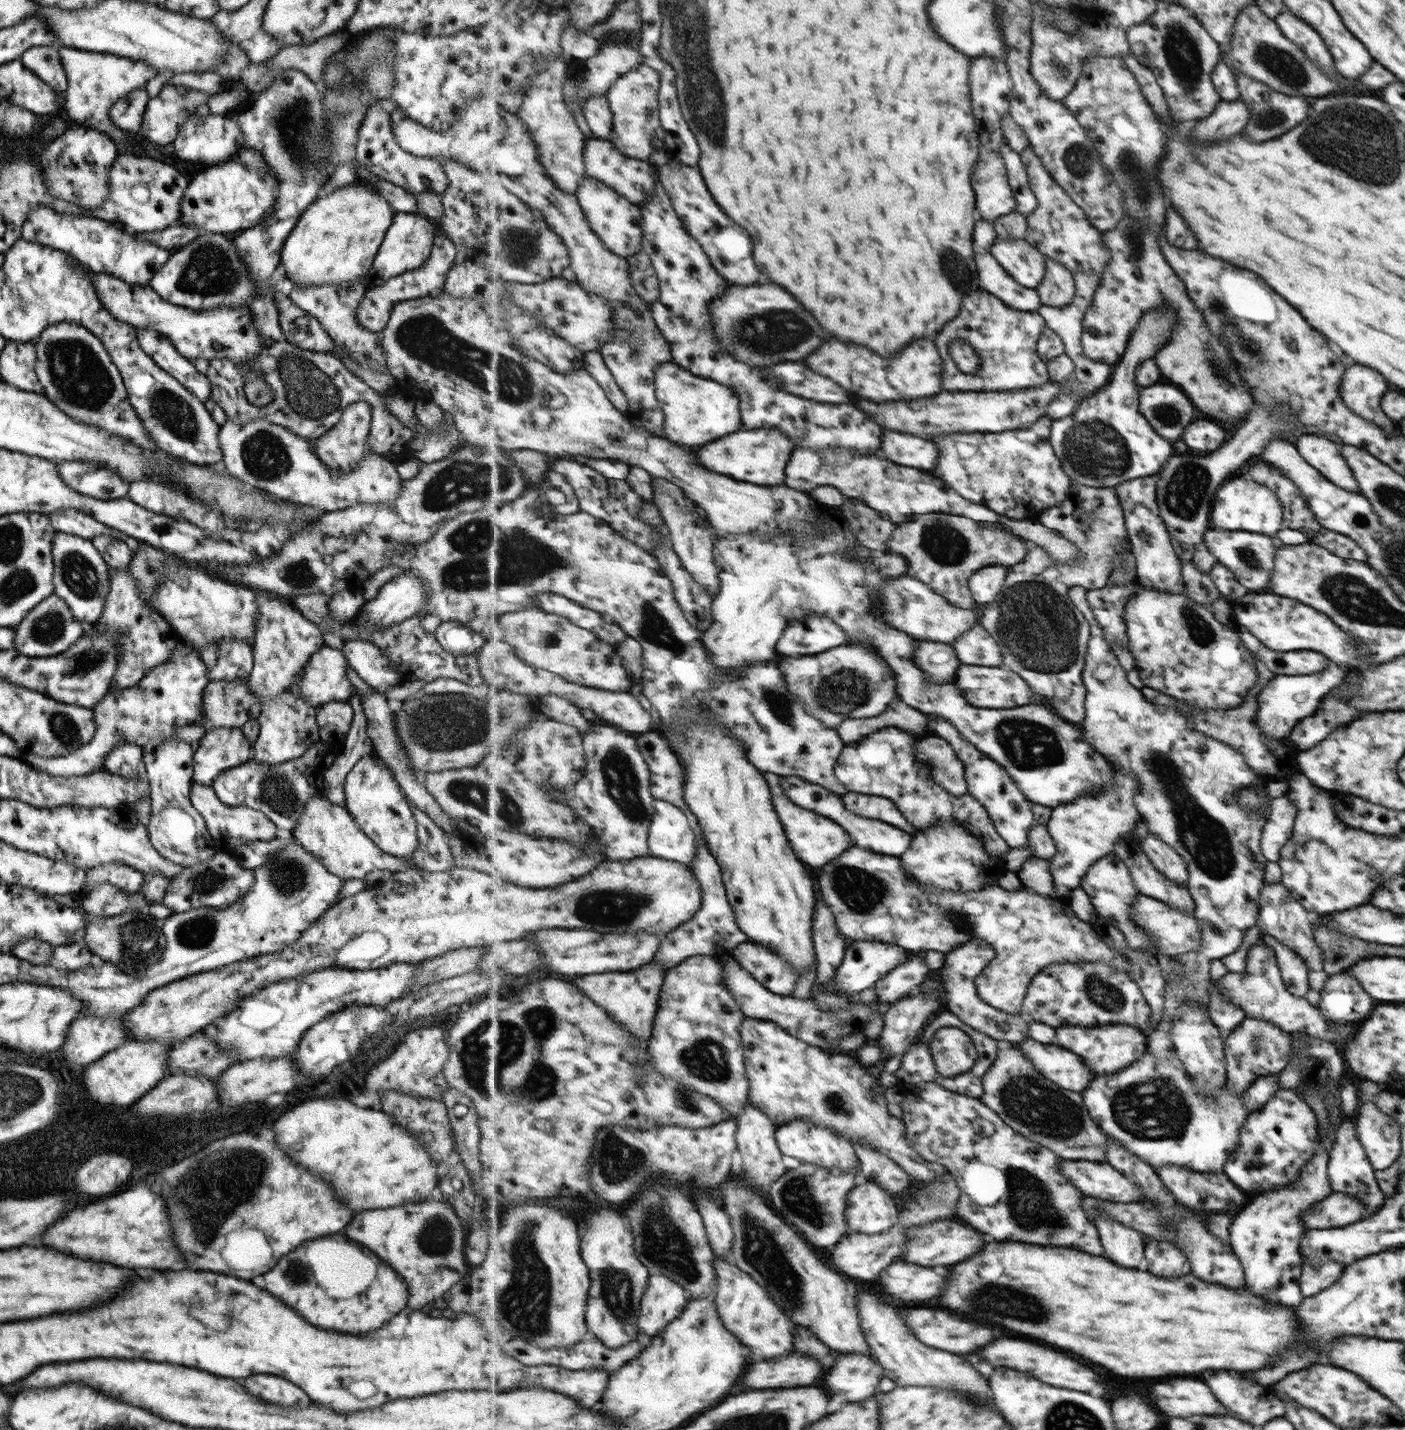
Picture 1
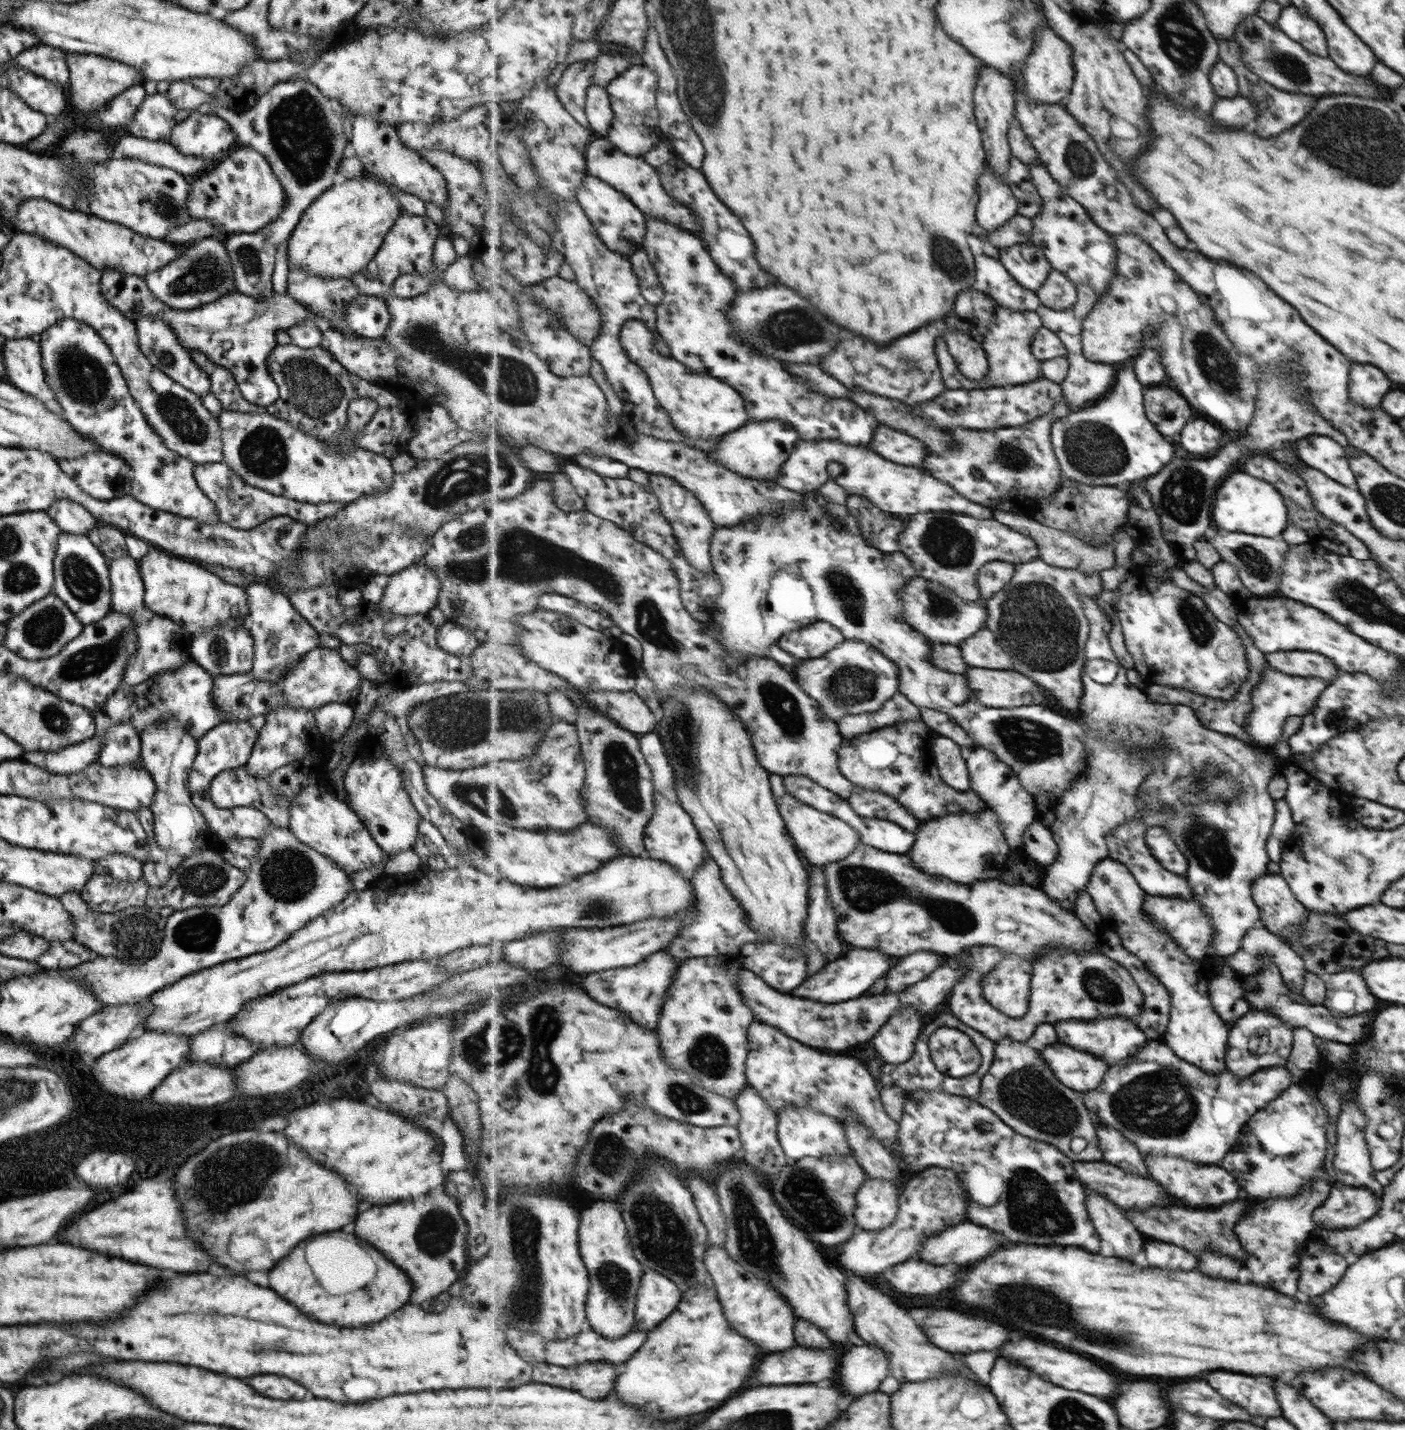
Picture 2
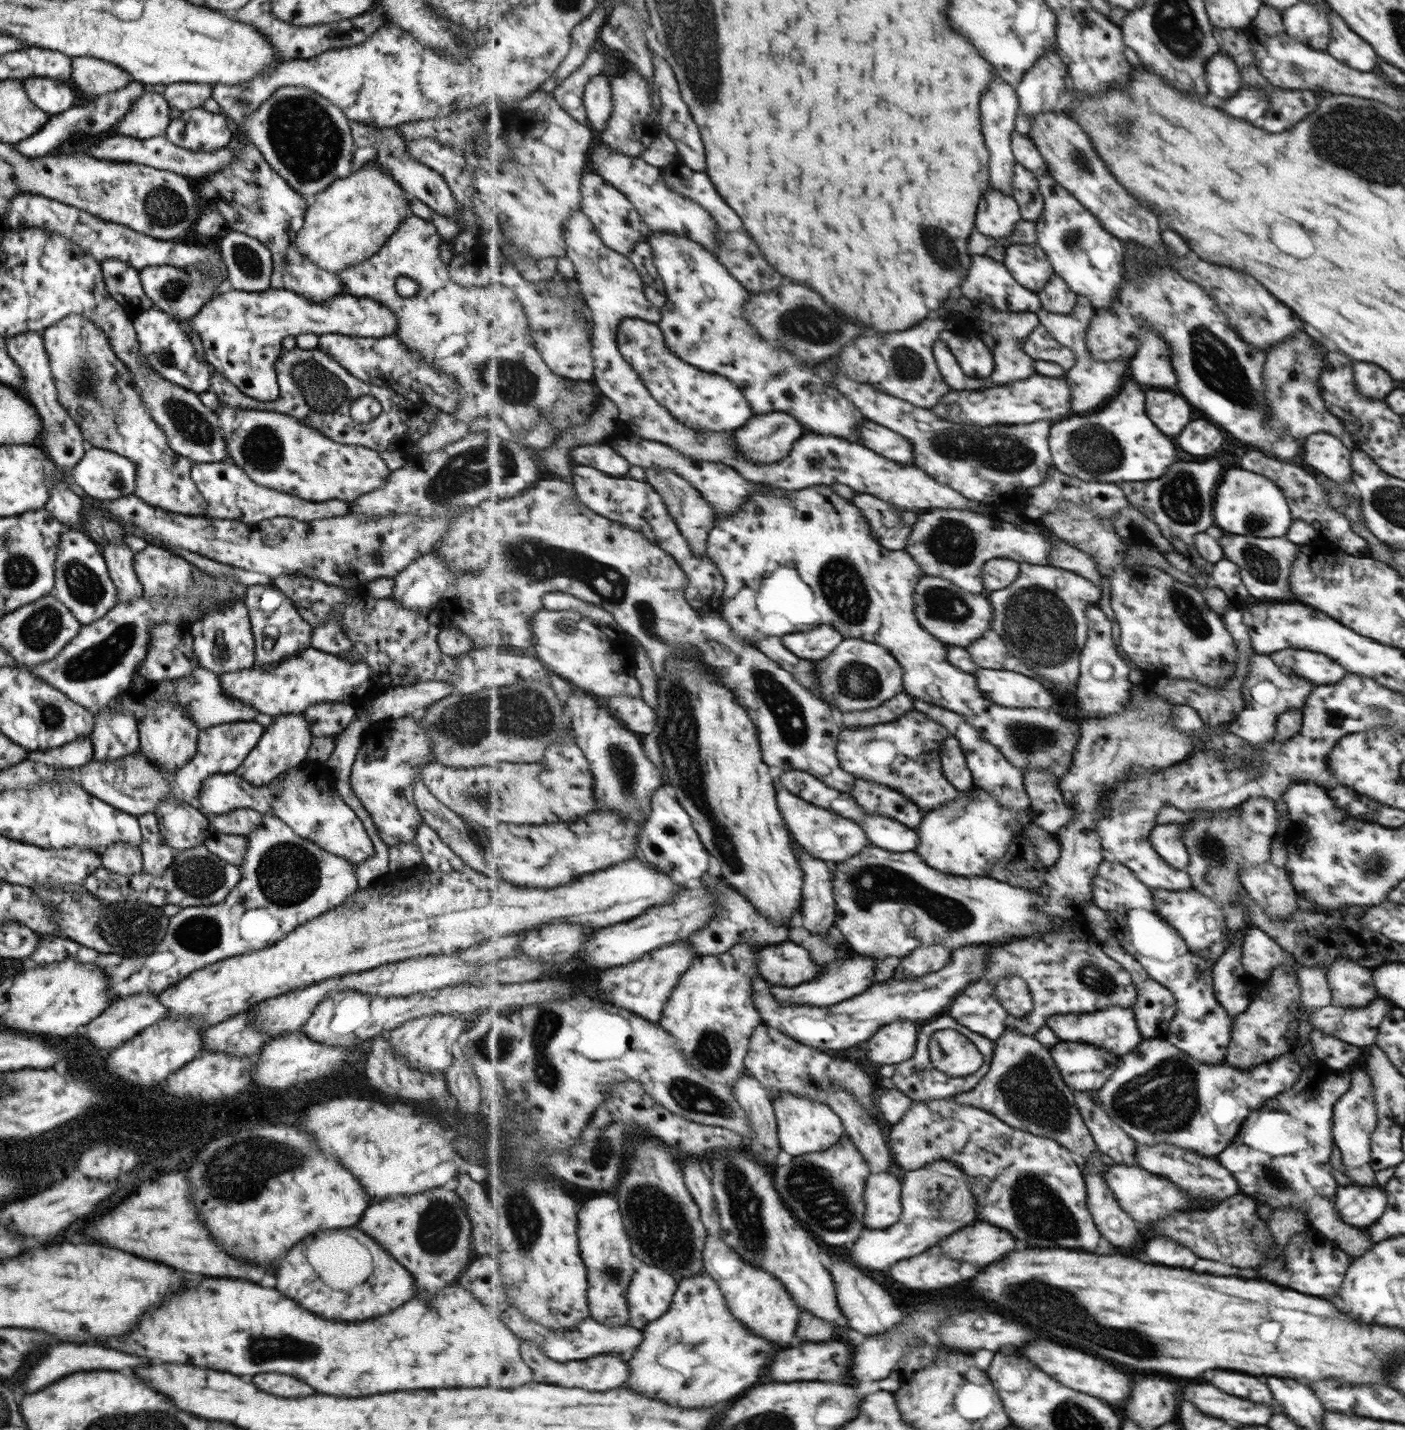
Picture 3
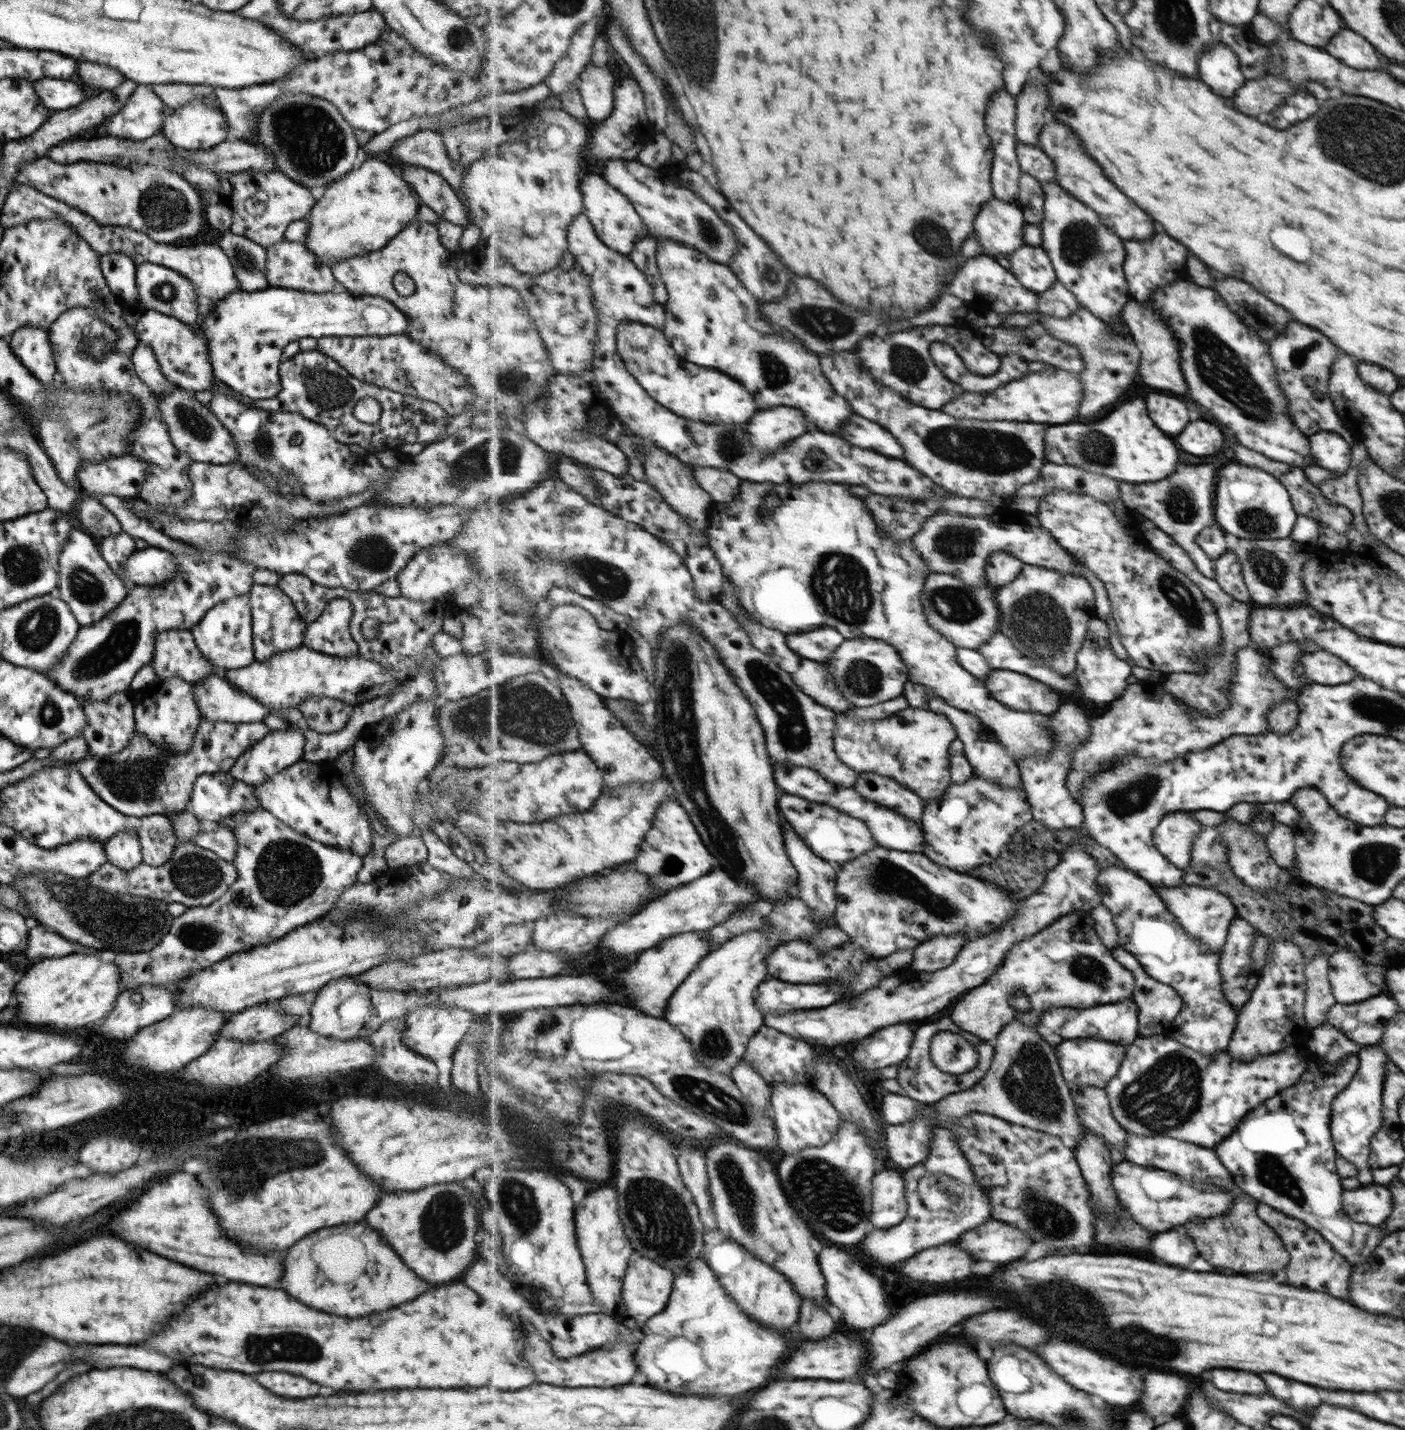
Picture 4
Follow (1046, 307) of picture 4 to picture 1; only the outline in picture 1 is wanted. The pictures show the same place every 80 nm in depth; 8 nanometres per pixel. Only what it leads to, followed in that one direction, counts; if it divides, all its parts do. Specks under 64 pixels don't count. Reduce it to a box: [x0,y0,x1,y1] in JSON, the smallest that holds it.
[1036,257,1076,307]

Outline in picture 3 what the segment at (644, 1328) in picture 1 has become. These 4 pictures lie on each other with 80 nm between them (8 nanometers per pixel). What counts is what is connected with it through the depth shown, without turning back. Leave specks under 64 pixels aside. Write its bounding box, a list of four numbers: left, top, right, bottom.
[629,1262,679,1328]

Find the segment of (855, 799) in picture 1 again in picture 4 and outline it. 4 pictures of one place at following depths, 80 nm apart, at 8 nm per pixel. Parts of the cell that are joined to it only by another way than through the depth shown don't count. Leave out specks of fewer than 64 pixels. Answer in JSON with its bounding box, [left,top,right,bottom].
[855,772,926,822]

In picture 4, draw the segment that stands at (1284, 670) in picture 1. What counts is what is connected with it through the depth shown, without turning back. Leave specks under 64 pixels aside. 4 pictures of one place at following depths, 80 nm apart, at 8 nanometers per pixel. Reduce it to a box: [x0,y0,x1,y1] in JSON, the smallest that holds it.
[1298,651,1357,686]

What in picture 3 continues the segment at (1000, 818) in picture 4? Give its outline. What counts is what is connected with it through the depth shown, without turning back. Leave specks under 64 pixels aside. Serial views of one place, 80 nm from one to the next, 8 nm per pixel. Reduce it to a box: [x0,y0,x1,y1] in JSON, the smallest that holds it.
[915,783,1033,876]

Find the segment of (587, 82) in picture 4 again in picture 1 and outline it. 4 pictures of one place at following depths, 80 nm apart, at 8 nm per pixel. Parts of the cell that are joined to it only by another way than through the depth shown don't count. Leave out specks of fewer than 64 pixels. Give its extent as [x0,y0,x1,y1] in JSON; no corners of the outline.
[581,95,614,140]

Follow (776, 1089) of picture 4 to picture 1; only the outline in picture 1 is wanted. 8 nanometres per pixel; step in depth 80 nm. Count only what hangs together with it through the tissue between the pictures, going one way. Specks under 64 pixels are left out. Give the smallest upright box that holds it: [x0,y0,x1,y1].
[776,1120,860,1172]

